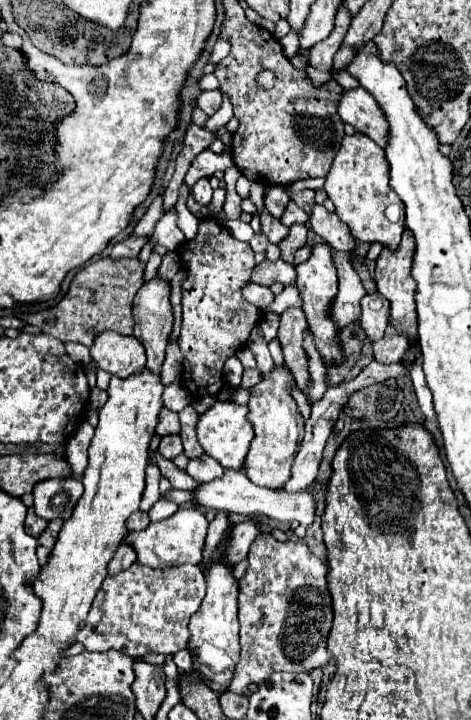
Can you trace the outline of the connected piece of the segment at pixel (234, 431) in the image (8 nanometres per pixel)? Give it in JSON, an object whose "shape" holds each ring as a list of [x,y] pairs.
{"shape":[[[216,402],[214,406],[210,406],[196,422],[196,434],[198,434],[198,442],[204,448],[204,452],[208,456],[212,456],[214,460],[218,460],[224,468],[232,468],[232,470],[240,470],[244,464],[244,458],[248,454],[250,442],[254,438],[252,432],[252,424],[246,420],[246,406],[238,406],[234,402]]]}

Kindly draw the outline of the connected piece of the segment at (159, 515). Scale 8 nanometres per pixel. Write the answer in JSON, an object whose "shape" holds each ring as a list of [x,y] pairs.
{"shape":[[[158,500],[150,510],[150,520],[162,520],[162,518],[168,518],[170,514],[174,514],[180,506],[176,502],[170,502],[170,500]]]}

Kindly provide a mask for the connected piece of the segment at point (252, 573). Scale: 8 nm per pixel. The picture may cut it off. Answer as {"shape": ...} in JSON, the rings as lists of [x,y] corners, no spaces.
{"shape":[[[260,532],[248,552],[248,570],[240,578],[238,620],[240,620],[240,662],[228,686],[234,694],[246,694],[250,684],[264,684],[272,672],[312,672],[330,662],[326,640],[332,624],[332,600],[326,586],[326,562],[318,560],[302,542],[280,542],[270,532]]]}

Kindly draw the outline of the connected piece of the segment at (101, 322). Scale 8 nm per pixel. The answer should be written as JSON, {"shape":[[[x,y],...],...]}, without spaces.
{"shape":[[[100,258],[72,278],[66,296],[56,306],[32,314],[18,314],[18,320],[24,324],[34,324],[44,334],[50,334],[62,342],[80,342],[84,346],[92,346],[94,338],[104,330],[130,336],[134,328],[132,300],[142,286],[142,270],[144,266],[136,258]]]}

